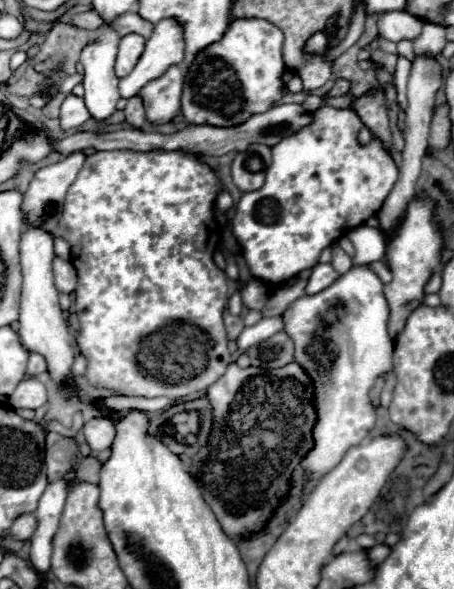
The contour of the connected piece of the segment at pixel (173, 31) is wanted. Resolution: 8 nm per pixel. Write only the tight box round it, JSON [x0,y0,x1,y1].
[119,18,185,98]

